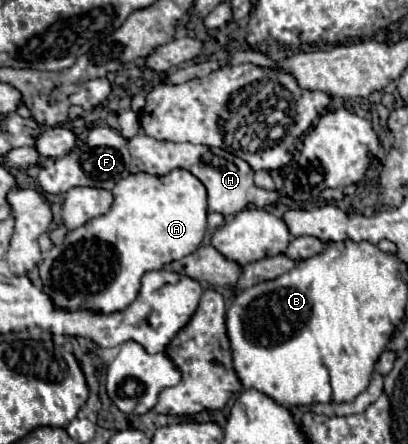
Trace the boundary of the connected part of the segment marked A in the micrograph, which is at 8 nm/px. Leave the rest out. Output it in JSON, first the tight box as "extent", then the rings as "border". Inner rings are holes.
{"extent":[39,170,207,314],"border":[[[173,170],[165,176],[129,174],[111,190],[115,200],[107,214],[93,218],[83,228],[69,232],[61,246],[53,246],[39,266],[41,286],[59,308],[87,308],[101,314],[111,314],[127,308],[139,294],[141,276],[151,270],[161,270],[173,260],[193,254],[207,230],[207,190],[189,170]]]}

